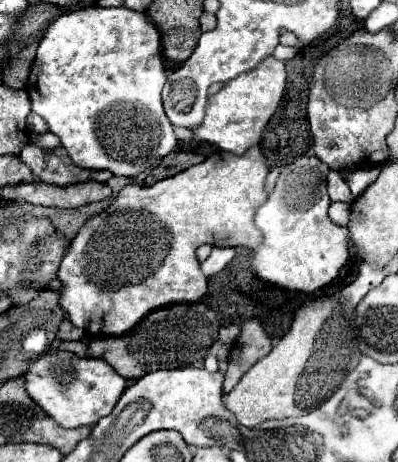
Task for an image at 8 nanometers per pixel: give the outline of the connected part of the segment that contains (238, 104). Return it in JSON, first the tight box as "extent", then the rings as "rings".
{"extent":[191,56,287,154],"rings":[[[273,56],[261,62],[257,70],[239,74],[233,82],[227,82],[217,94],[209,96],[203,122],[191,130],[195,140],[215,144],[217,148],[233,154],[243,154],[247,148],[259,144],[263,128],[267,126],[269,118],[273,116],[283,98],[285,82],[287,82],[285,64]]]}

